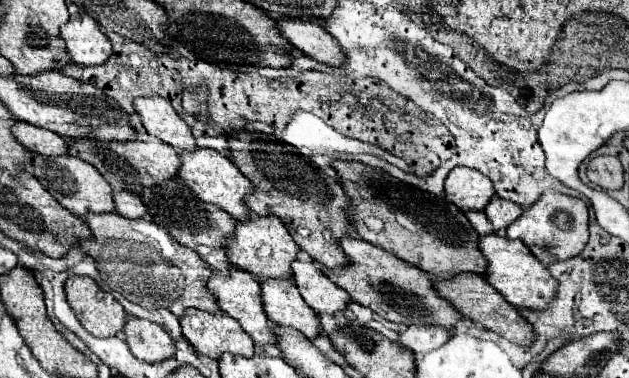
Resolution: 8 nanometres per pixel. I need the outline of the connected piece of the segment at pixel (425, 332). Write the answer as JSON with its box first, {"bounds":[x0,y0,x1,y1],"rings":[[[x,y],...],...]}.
{"bounds":[398,325,450,353],"rings":[[[410,325],[404,333],[400,331],[398,343],[414,353],[428,353],[442,347],[450,339],[450,331],[440,325]]]}

